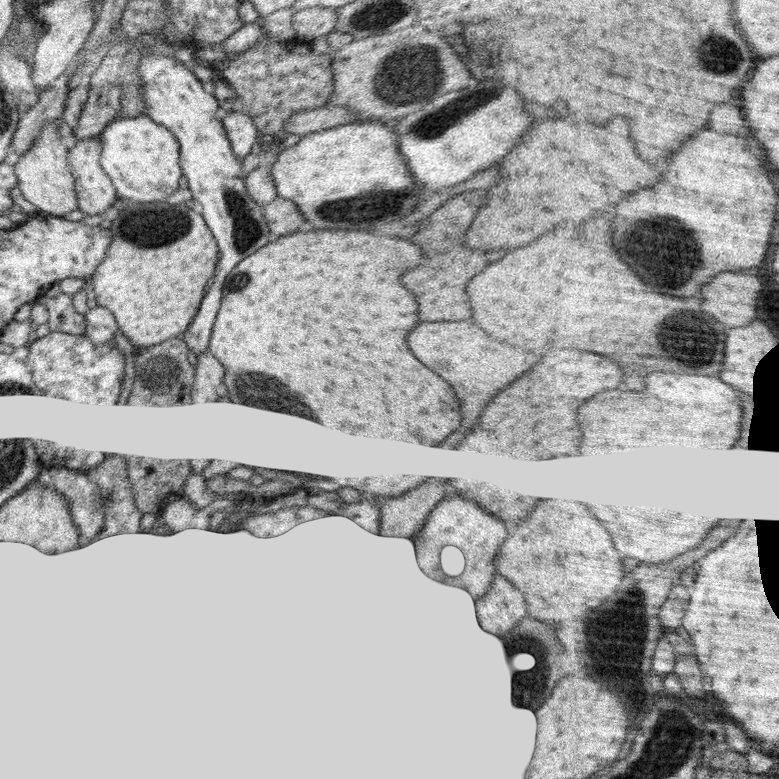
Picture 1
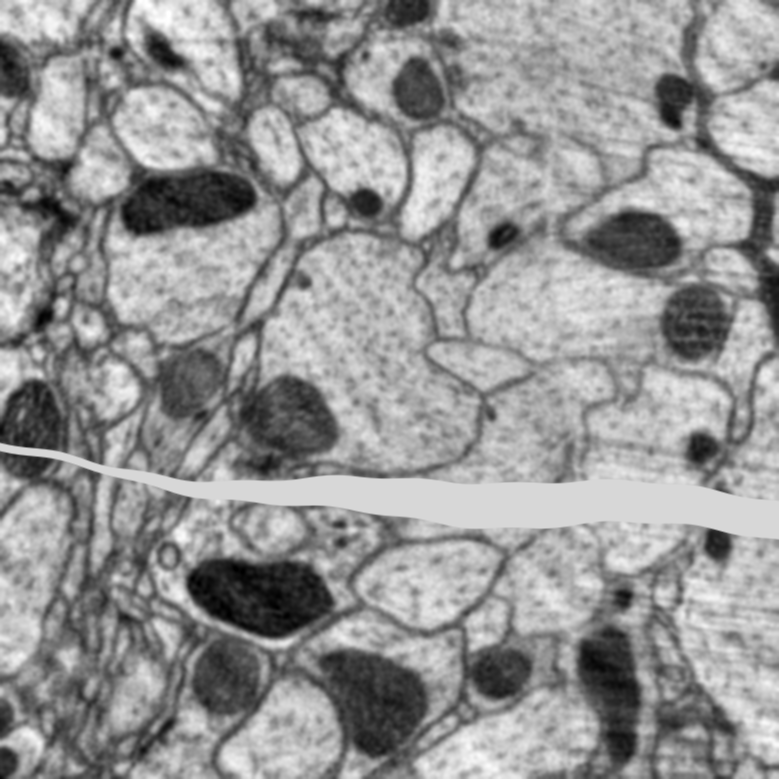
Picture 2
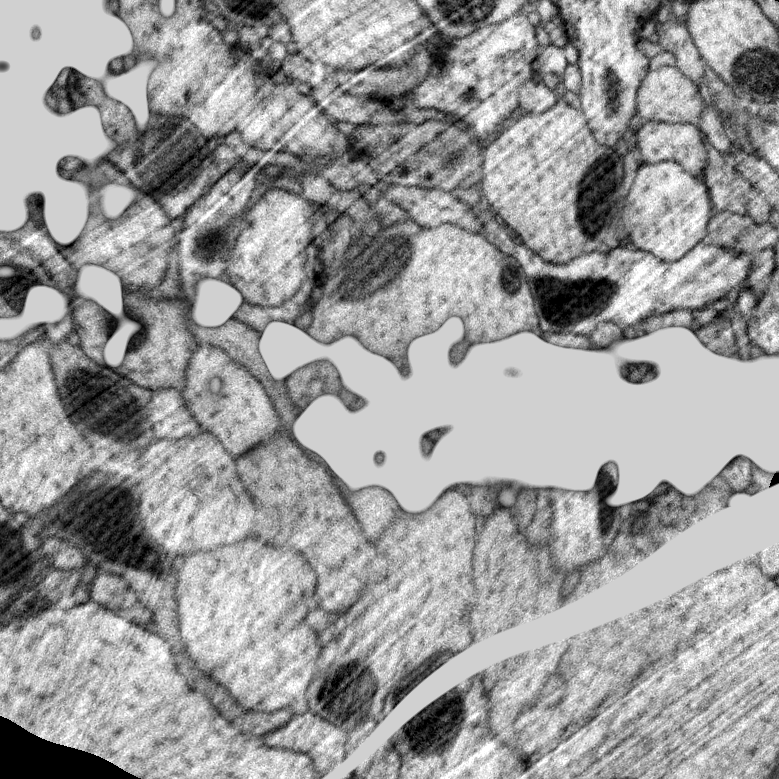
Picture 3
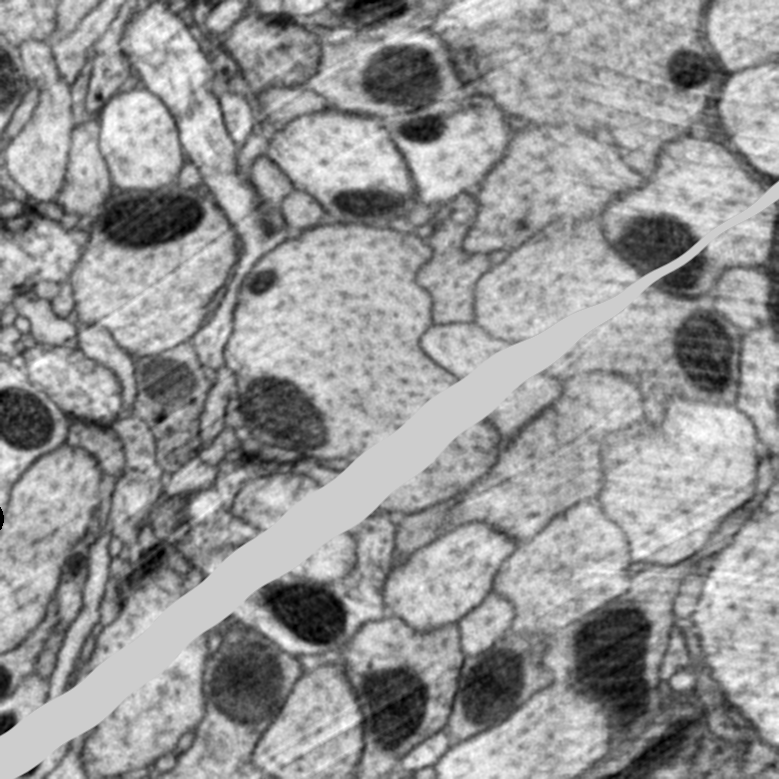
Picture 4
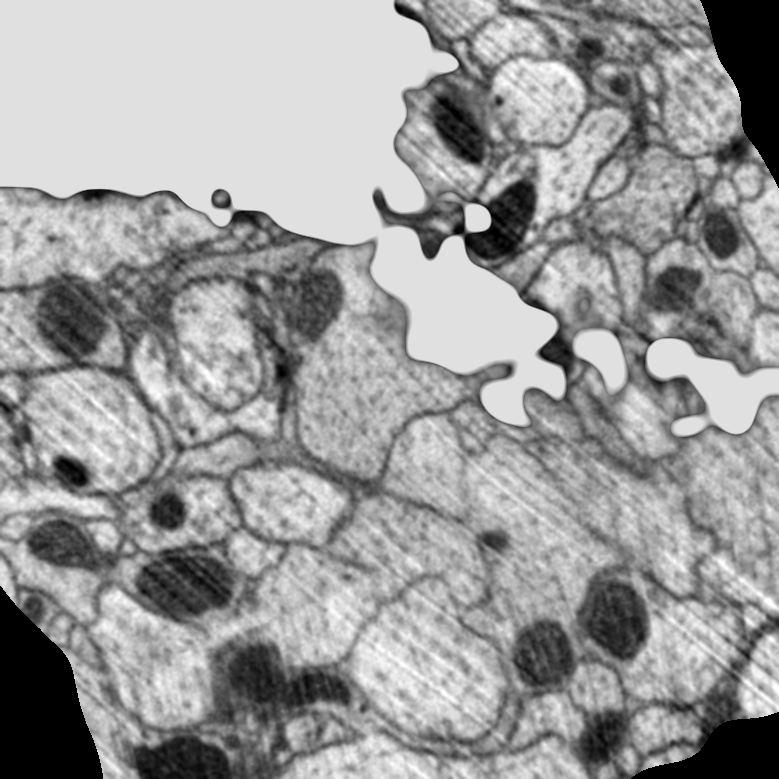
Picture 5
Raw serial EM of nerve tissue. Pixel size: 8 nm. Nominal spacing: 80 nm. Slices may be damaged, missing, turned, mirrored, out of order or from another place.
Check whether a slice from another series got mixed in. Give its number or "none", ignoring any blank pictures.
none

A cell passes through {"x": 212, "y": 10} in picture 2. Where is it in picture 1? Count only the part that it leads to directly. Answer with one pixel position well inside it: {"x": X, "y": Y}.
{"x": 214, "y": 176}

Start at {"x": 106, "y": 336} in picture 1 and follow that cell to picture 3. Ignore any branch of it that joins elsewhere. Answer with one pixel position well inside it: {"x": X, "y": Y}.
{"x": 534, "y": 97}

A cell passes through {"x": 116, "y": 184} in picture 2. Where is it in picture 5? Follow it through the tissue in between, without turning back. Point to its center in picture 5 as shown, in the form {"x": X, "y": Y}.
{"x": 514, "y": 34}

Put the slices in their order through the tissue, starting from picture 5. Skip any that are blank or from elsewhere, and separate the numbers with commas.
5, 3, 1, 4, 2

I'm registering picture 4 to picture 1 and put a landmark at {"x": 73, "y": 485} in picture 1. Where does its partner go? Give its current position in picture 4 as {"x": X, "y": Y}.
{"x": 101, "y": 438}

